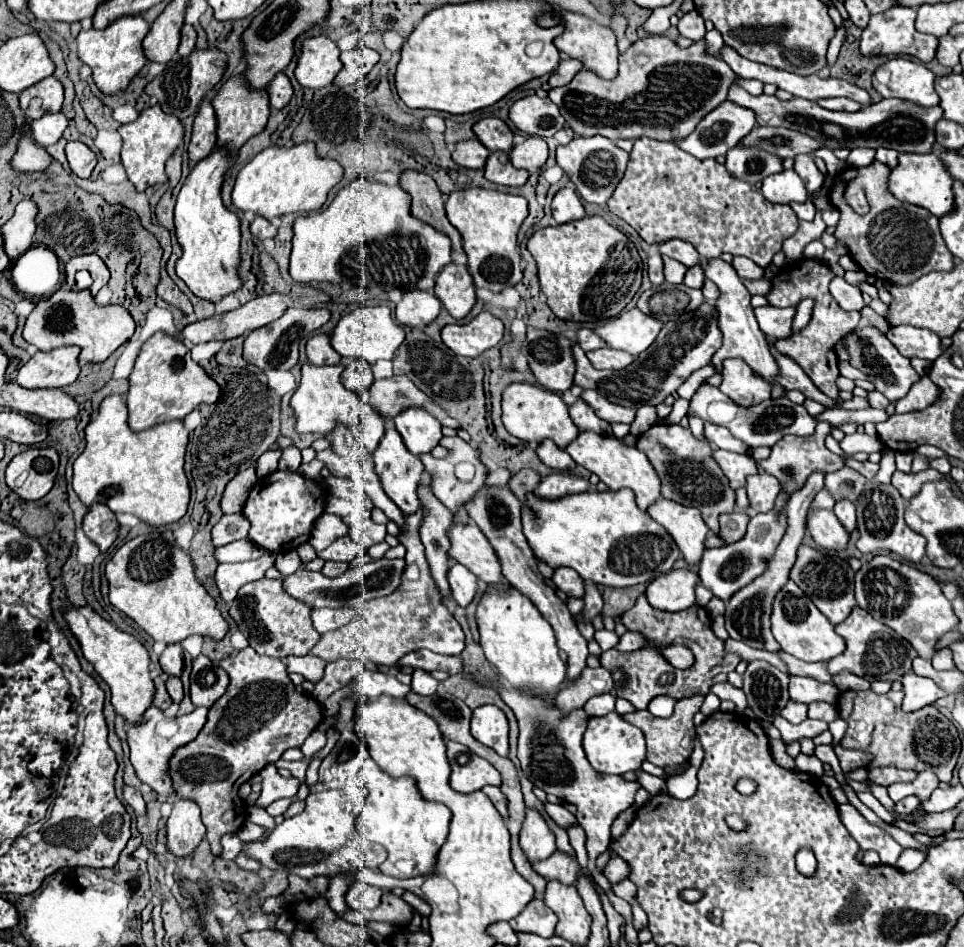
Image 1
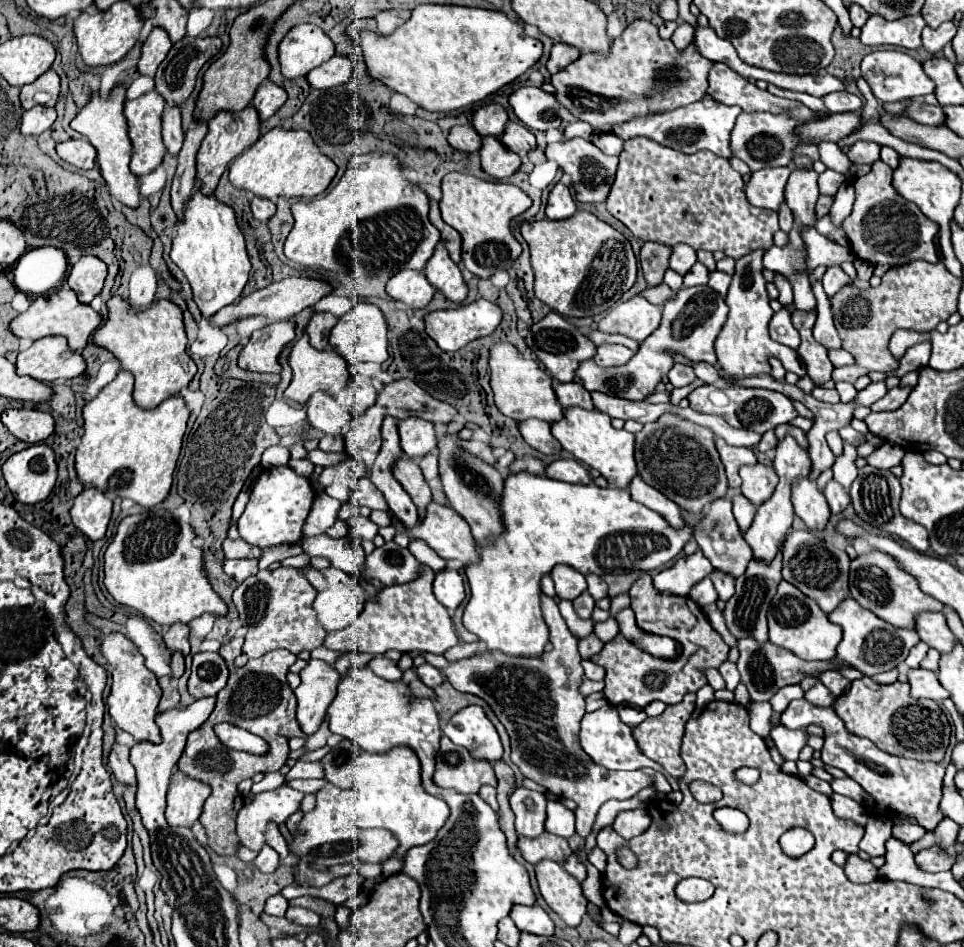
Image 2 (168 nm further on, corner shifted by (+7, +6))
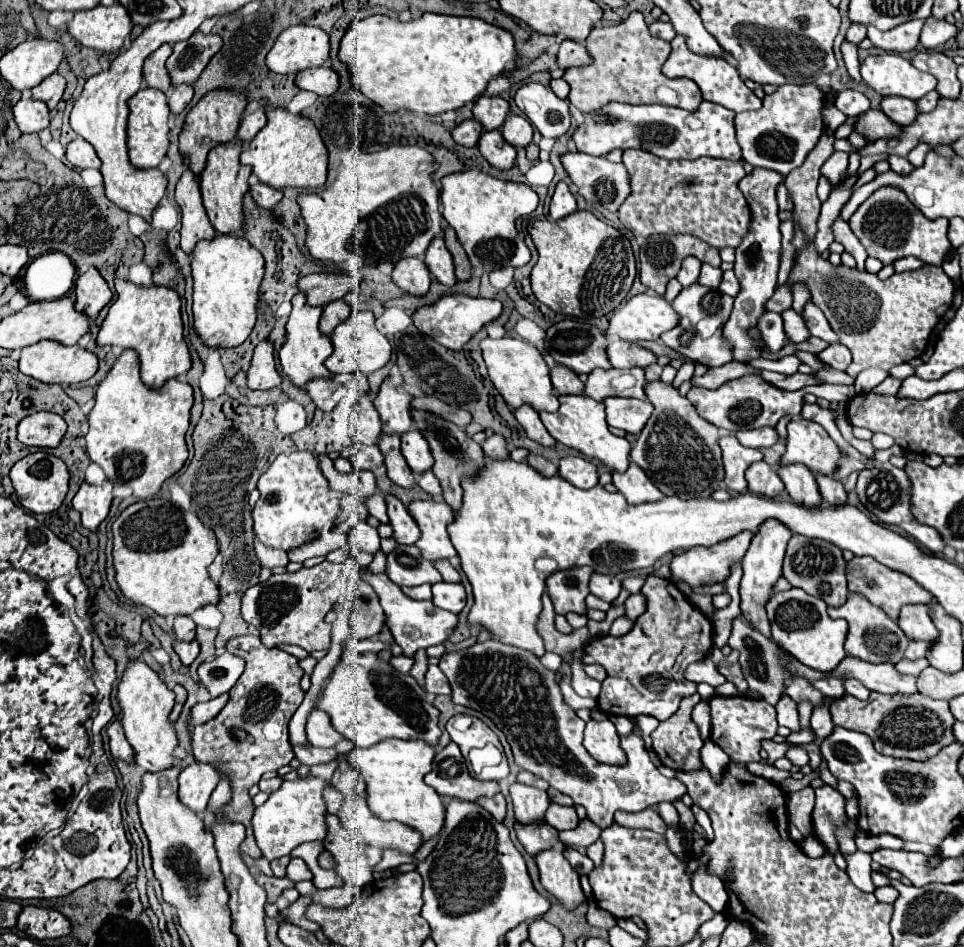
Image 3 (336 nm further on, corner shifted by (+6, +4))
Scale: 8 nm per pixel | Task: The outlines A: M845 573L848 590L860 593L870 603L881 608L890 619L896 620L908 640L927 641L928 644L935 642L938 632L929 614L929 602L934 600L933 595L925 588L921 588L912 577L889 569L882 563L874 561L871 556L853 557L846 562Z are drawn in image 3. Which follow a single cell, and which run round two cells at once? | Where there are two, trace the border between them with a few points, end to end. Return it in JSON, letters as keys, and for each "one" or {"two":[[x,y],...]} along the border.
{"A":{"two":[[928,604],[905,604],[899,610],[896,620]]}}

